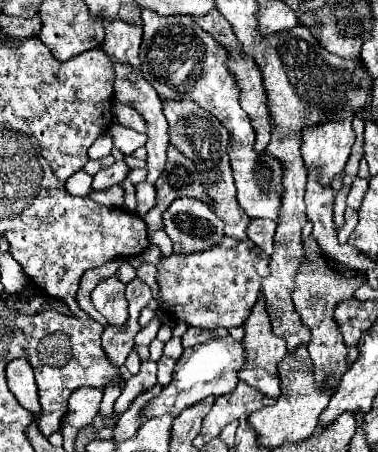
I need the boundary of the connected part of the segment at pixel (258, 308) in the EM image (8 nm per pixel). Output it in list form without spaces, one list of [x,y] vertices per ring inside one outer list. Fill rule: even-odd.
[[[263,295],[257,299],[257,303],[255,303],[249,319],[243,323],[243,327],[245,327],[243,345],[245,345],[245,351],[249,353],[249,359],[247,359],[247,367],[239,373],[239,379],[245,381],[247,385],[255,387],[263,395],[279,399],[281,397],[281,377],[277,375],[277,363],[281,363],[281,359],[287,355],[287,349],[285,349],[285,341],[271,333],[271,323],[269,323],[269,315],[265,311]]]

